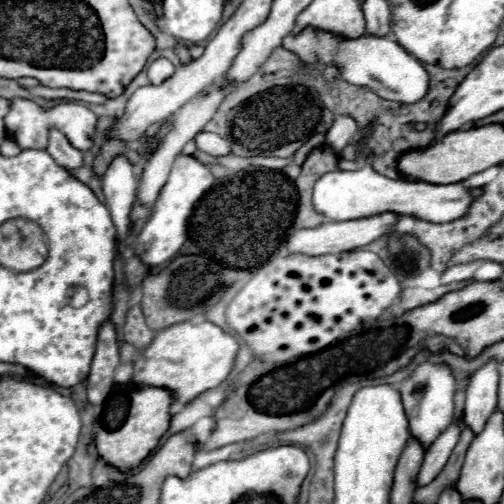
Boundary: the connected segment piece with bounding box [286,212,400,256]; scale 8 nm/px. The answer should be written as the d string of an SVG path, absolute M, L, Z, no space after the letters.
M382 212L370 218L358 218L358 220L348 220L348 222L324 222L316 228L308 228L308 230L298 230L292 232L286 240L286 246L292 252L302 252L302 254L310 254L310 256L320 256L320 254L338 254L338 252L348 252L348 250L356 250L362 248L374 240L378 240L380 236L384 236L386 232L390 232L390 228L396 224L400 216L394 212Z

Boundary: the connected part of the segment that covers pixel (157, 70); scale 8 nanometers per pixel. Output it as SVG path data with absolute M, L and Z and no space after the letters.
M158 58L148 66L148 78L152 84L162 84L168 76L172 76L172 72L174 72L174 66L166 58Z

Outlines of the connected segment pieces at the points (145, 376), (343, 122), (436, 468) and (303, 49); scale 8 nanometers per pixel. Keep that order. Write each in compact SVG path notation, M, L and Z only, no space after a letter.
M180 322L172 324L156 334L152 344L142 352L134 364L134 384L140 386L164 386L172 392L176 402L190 402L202 392L216 388L226 380L234 368L240 344L236 336L224 332L212 322Z
M338 116L332 124L332 128L326 132L326 146L334 152L334 154L342 154L344 146L350 142L350 138L356 134L358 126L350 116Z
M452 422L444 432L440 432L440 436L428 446L426 456L424 456L424 464L420 468L420 474L416 478L416 486L426 486L430 484L444 468L444 464L448 462L454 446L460 440L460 424Z
M306 28L300 34L288 34L284 38L284 48L294 52L306 64L336 64L342 72L342 78L350 84L364 86L386 100L396 100L404 104L420 102L430 84L430 74L420 60L416 60L410 52L406 52L394 38L380 38L364 34L356 40L336 38L328 32L320 32L314 28Z

